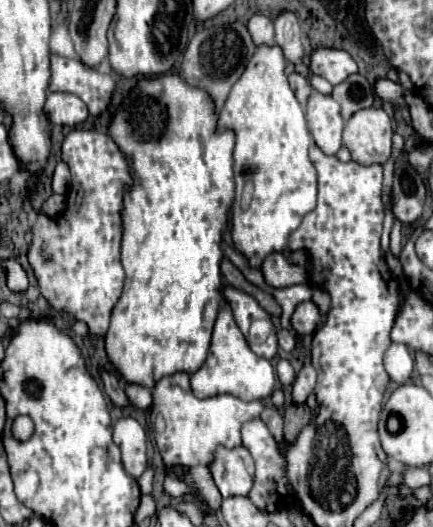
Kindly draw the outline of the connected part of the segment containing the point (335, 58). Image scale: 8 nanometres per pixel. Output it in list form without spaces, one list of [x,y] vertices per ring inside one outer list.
[[[316,49],[310,59],[310,69],[314,75],[328,79],[332,85],[342,83],[348,75],[358,71],[354,59],[342,49]]]

